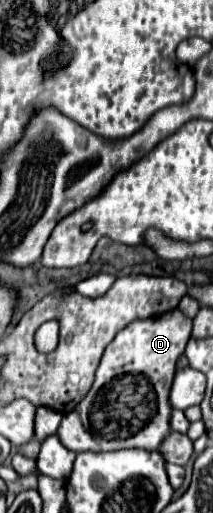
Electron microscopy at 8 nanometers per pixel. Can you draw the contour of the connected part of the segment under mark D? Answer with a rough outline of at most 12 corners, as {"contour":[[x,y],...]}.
{"contour":[[192,319],[124,327],[58,437],[158,449]]}

